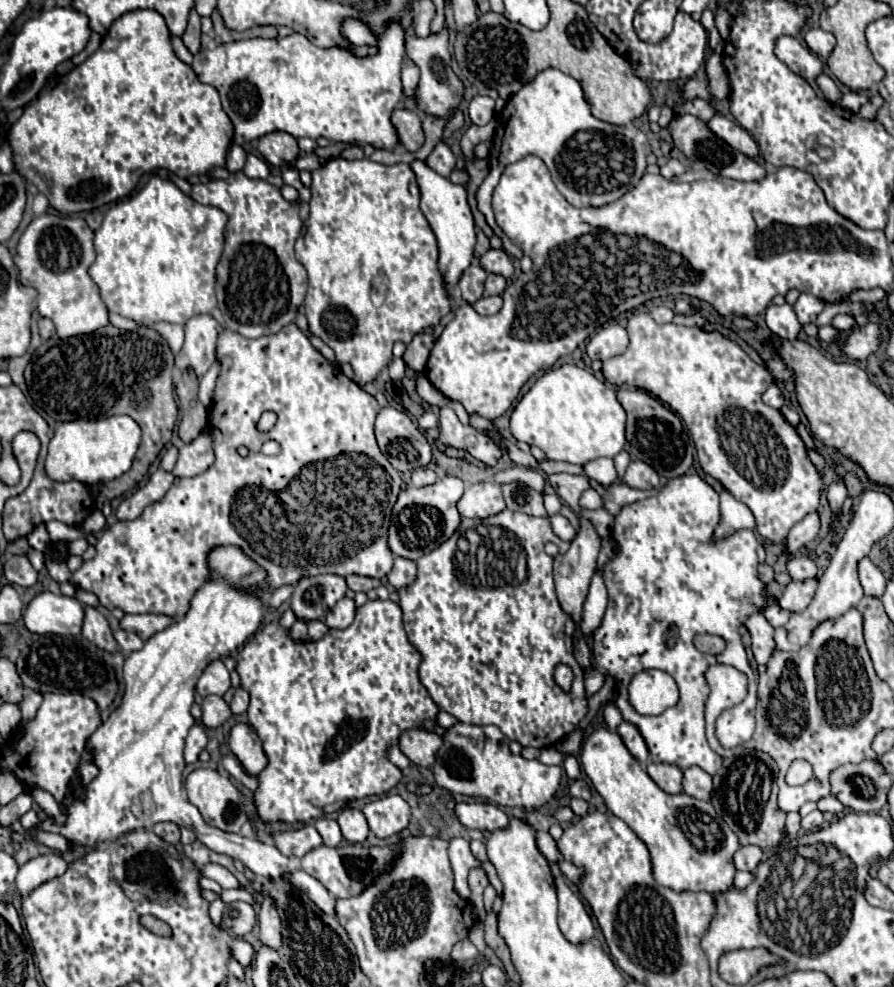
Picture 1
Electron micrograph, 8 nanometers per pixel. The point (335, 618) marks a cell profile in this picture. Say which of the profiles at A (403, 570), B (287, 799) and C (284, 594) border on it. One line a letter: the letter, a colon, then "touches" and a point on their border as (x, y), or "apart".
A: apart
B: touches (348, 625)
C: apart

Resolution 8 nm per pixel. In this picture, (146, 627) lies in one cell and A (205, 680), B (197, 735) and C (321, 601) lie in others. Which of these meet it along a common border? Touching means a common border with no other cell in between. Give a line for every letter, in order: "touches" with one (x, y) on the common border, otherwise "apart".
A: apart
B: apart
C: apart

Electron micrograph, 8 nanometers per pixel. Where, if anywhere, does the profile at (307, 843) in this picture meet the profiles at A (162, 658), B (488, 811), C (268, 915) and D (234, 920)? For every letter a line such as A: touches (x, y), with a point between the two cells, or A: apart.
A: touches (279, 850)
B: apart
C: apart
D: apart

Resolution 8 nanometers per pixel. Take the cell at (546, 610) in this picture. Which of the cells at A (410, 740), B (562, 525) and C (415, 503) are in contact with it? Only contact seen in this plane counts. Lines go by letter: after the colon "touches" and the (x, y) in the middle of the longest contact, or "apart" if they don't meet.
A: apart
B: touches (555, 533)
C: touches (441, 543)

